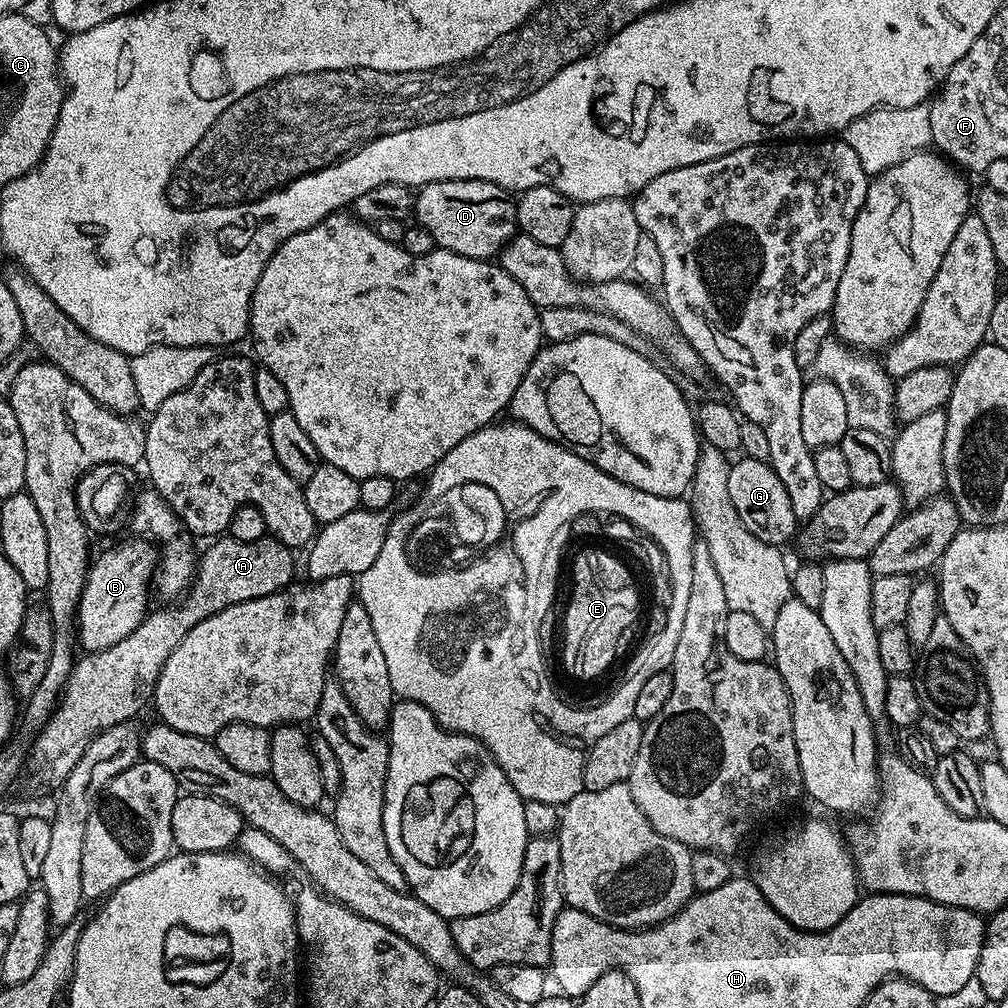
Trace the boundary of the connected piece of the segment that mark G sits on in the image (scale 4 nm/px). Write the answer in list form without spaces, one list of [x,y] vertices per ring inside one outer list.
[[[749,456],[740,458],[730,467],[730,478],[726,478],[726,490],[730,490],[730,502],[734,502],[734,510],[738,510],[738,518],[742,518],[742,526],[754,534],[754,538],[762,538],[762,542],[784,546],[788,539],[798,532],[798,521],[794,514],[794,506],[790,506],[790,494],[786,494],[786,486],[782,486],[782,478],[774,474],[767,460],[755,460]]]

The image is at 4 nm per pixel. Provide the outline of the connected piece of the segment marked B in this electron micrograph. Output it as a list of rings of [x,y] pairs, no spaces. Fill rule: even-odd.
[[[131,539],[125,544],[116,544],[113,548],[106,549],[97,560],[95,557],[91,561],[86,586],[82,590],[82,598],[78,602],[78,610],[76,611],[78,644],[81,649],[84,648],[85,653],[106,650],[110,646],[114,646],[114,642],[122,642],[122,638],[126,638],[130,634],[134,634],[134,630],[138,630],[138,626],[150,611],[148,592],[150,596],[158,563],[158,548],[151,539]]]

